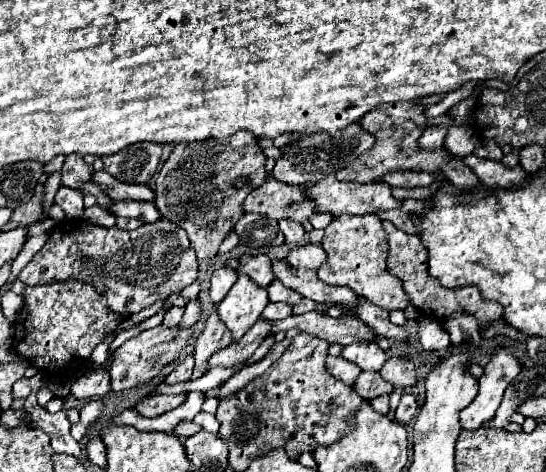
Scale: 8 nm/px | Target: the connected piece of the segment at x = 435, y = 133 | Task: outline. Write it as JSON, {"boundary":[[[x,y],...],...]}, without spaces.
{"boundary":[[[428,126],[422,136],[418,138],[418,148],[422,150],[438,150],[442,148],[446,136],[446,128],[444,126]]]}

